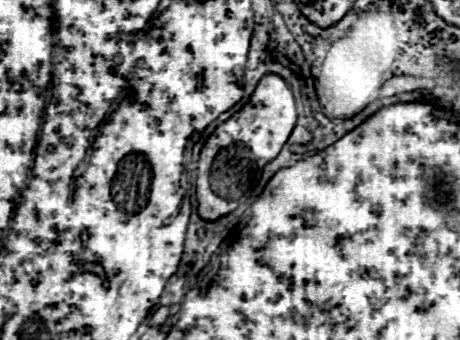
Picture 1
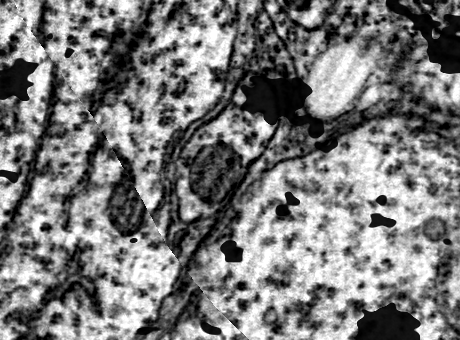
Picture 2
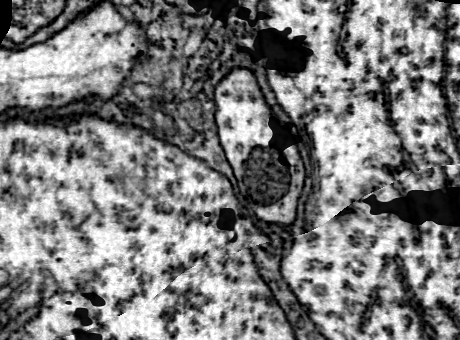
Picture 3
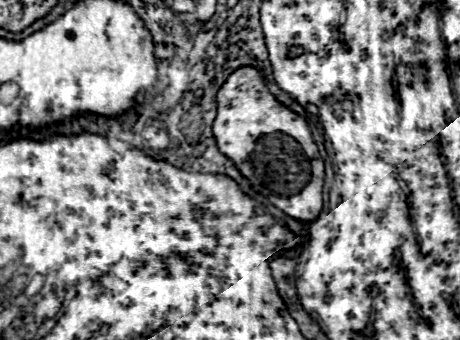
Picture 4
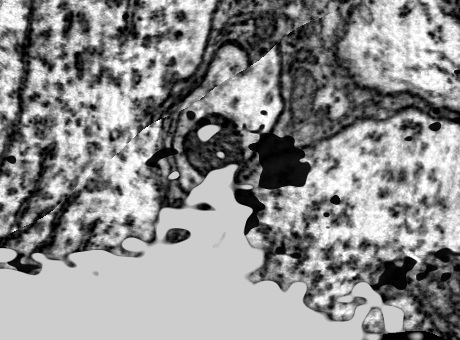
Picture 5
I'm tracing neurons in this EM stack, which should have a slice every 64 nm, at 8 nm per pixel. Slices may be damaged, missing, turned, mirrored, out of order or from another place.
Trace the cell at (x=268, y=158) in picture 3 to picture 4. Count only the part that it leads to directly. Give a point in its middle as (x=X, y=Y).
(x=282, y=159)

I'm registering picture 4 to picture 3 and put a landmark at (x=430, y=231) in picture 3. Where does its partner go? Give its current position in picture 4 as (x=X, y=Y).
(x=429, y=223)

